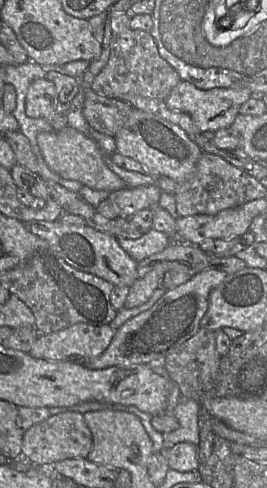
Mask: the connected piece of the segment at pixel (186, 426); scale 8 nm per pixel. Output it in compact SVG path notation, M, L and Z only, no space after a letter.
M181 396L180 402L172 412L178 420L179 427L175 431L164 435L164 448L170 448L180 442L190 442L198 446L199 436L199 413L201 405L198 400L184 398Z

